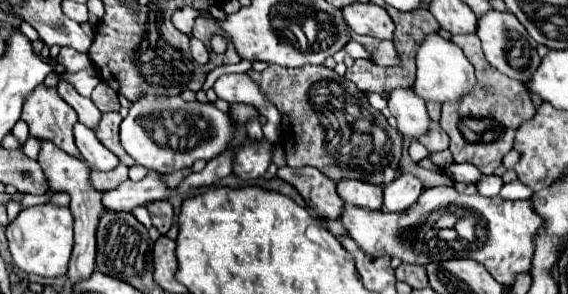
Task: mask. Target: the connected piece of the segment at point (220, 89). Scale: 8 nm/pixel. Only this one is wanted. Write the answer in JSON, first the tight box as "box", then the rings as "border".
{"box":[213,74,279,142],"border":[[[223,74],[213,84],[215,94],[221,100],[227,102],[245,102],[259,108],[259,112],[271,122],[271,128],[263,128],[269,142],[277,142],[277,130],[279,130],[279,112],[277,108],[263,96],[259,86],[247,76],[247,74]]]}

